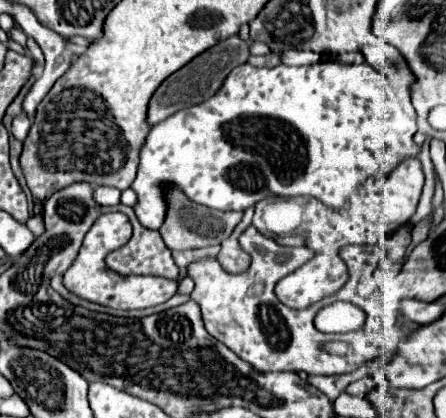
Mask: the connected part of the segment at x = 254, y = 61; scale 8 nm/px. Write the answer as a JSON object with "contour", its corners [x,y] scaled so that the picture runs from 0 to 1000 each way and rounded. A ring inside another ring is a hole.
{"contour":[[[619,103],[601,132],[563,132],[556,151],[534,156],[511,175],[484,227],[336,304],[314,356],[309,419],[296,438],[296,452],[309,467],[300,510],[323,543],[359,548],[368,529],[372,490],[354,452],[354,438],[363,433],[390,433],[417,452],[417,467],[430,481],[498,505],[547,505],[601,467],[695,467],[735,495],[762,500],[780,467],[825,423],[843,423],[848,414],[870,419],[901,376],[937,371],[942,352],[924,337],[933,318],[933,270],[924,266],[917,211],[924,199],[915,189],[852,184],[825,151],[780,156],[717,146],[691,160],[646,160],[628,156],[630,124]],[[857,304],[865,304],[865,342],[852,333]]]}

